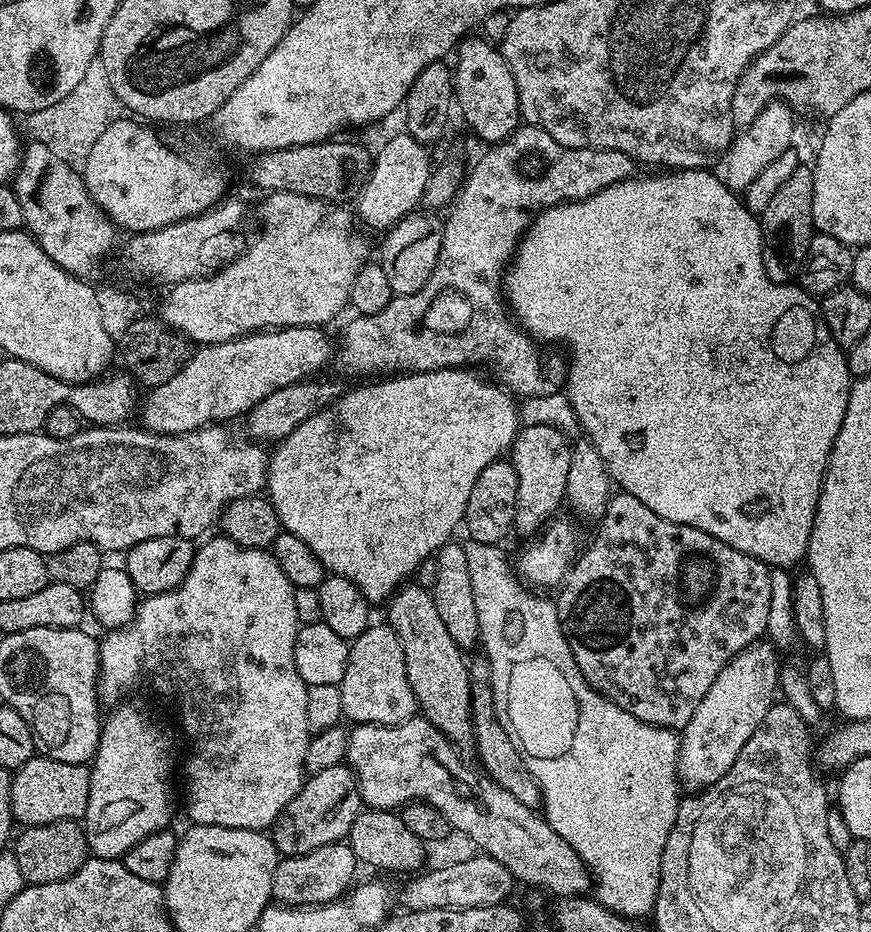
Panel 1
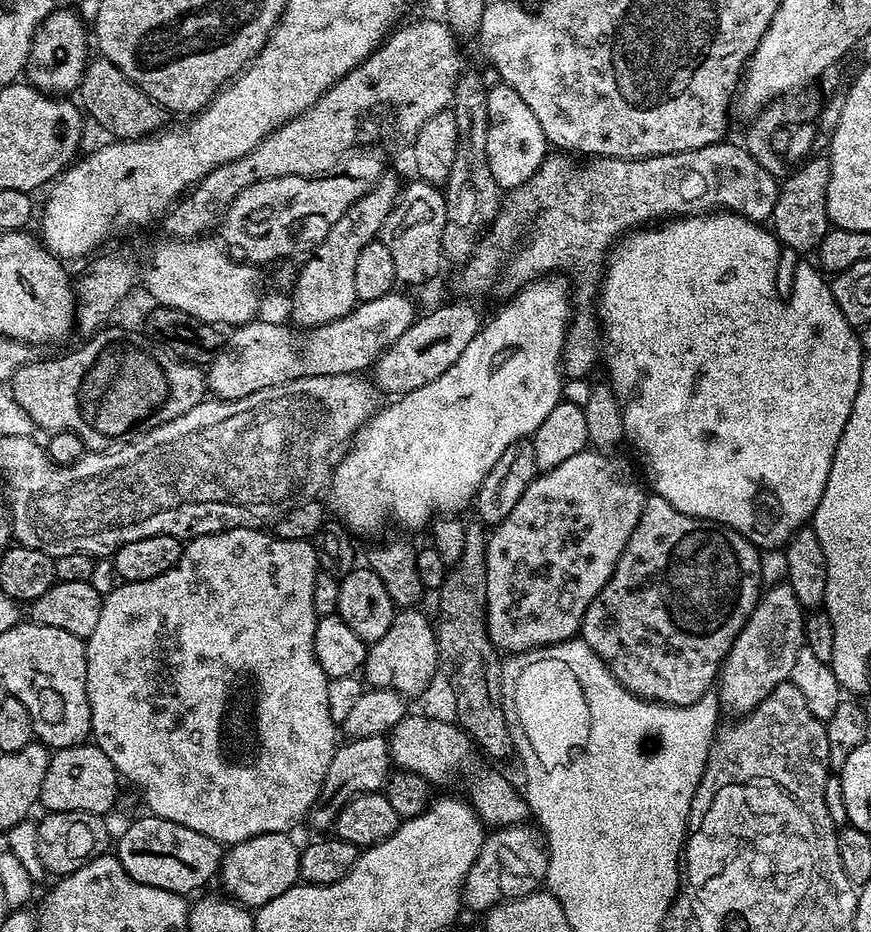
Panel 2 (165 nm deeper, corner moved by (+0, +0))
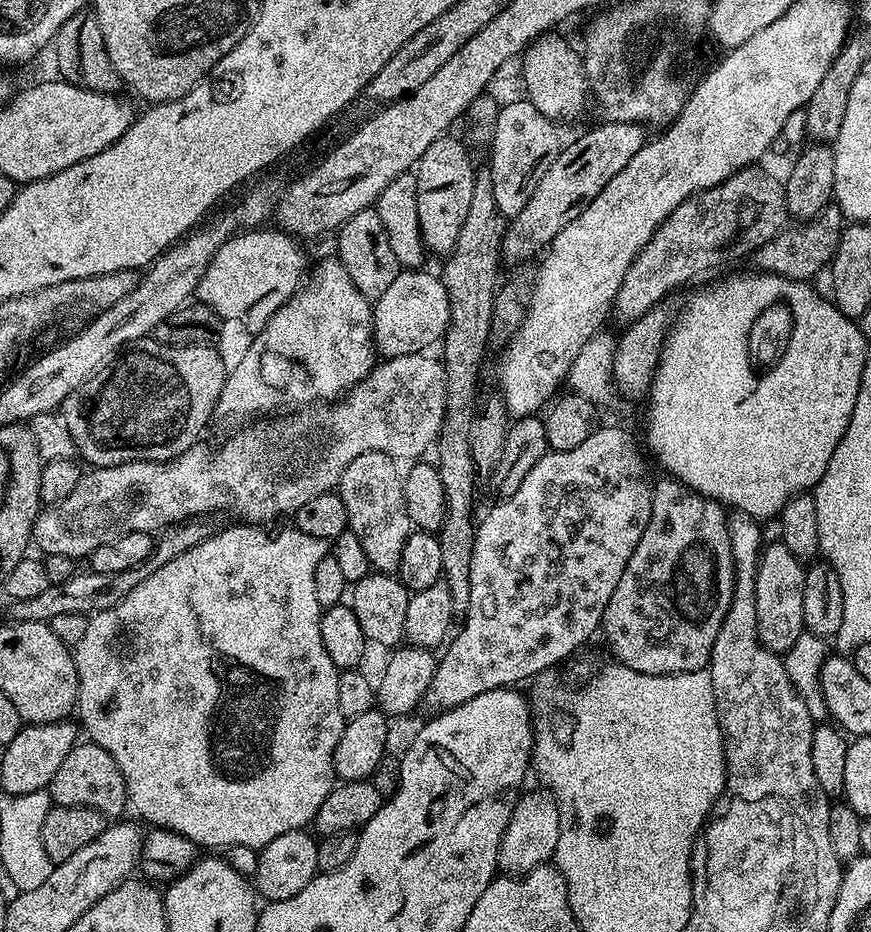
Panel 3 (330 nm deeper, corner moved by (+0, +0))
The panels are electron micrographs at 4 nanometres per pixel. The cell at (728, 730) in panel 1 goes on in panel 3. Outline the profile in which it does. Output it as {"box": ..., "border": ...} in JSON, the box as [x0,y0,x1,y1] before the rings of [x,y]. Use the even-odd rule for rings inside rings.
{"box":[756,542,805,654],"border":[[[782,542],[769,543],[761,551],[756,571],[756,605],[760,641],[777,654],[785,654],[804,631],[802,618],[802,586],[805,565]],[[769,547],[769,548],[768,548]]]}

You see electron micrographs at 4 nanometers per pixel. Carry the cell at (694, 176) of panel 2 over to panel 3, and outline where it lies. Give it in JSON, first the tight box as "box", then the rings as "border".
{"box":[614,166,789,322],"border":[[[764,166],[744,168],[718,186],[696,193],[658,226],[650,242],[634,258],[630,270],[626,270],[622,286],[618,286],[614,316],[623,322],[642,318],[675,288],[711,268],[722,267],[727,260],[751,257],[756,249],[784,230],[789,215],[783,183],[760,167]]]}

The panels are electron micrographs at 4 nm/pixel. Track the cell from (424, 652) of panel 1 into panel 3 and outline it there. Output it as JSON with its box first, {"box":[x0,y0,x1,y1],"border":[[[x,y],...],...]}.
{"box":[338,452,414,574],"border":[[[381,452],[358,454],[358,458],[346,466],[338,485],[350,531],[362,542],[369,565],[385,574],[399,573],[402,546],[406,546],[406,538],[414,531],[406,510],[402,472],[396,468],[399,468],[397,461]]]}

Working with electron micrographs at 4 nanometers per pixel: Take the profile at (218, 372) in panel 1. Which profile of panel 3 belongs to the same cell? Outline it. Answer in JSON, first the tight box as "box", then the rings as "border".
{"box":[372,270,450,357],"border":[[[402,270],[390,282],[386,294],[375,297],[372,310],[372,339],[376,351],[381,357],[405,356],[415,352],[424,352],[431,344],[439,345],[444,339],[444,332],[450,322],[450,302],[446,294],[446,286],[439,275],[425,270]]]}

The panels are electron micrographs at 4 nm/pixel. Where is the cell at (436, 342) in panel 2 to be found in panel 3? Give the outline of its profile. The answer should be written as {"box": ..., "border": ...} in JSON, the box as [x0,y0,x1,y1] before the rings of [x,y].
{"box":[500,120,646,260],"border":[[[604,120],[597,128],[582,133],[573,144],[565,143],[554,166],[550,166],[550,170],[542,174],[542,182],[534,186],[530,202],[526,202],[518,215],[511,217],[500,247],[503,259],[528,260],[535,252],[543,253],[553,238],[570,226],[570,222],[574,222],[598,194],[602,194],[606,182],[610,182],[610,178],[614,178],[614,174],[642,150],[646,143],[644,132],[646,128],[642,124]]]}

